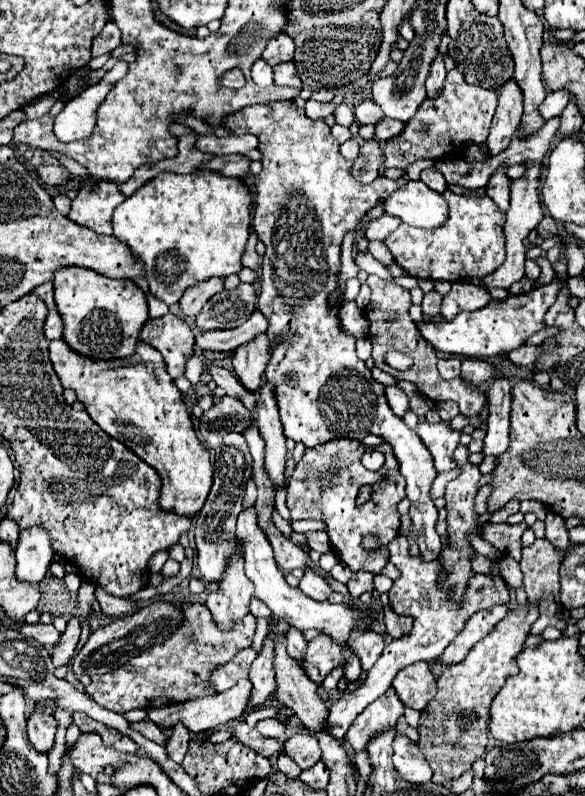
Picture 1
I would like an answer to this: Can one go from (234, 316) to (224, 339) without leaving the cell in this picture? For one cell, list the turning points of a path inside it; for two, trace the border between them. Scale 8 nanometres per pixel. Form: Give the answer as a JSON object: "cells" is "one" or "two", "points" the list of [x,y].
{"cells":"two","points":[[203,331],[229,330],[237,328],[238,326],[244,324],[244,322],[247,322],[252,317],[252,314],[255,312],[256,308]]}

